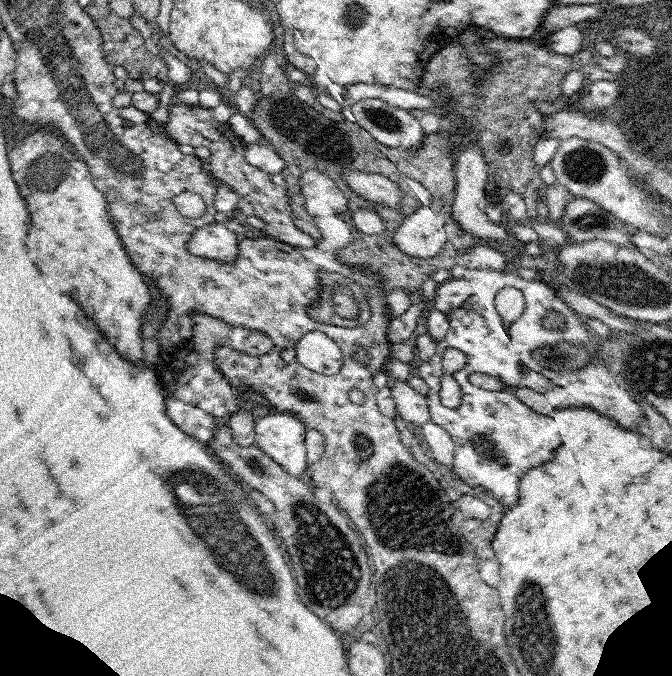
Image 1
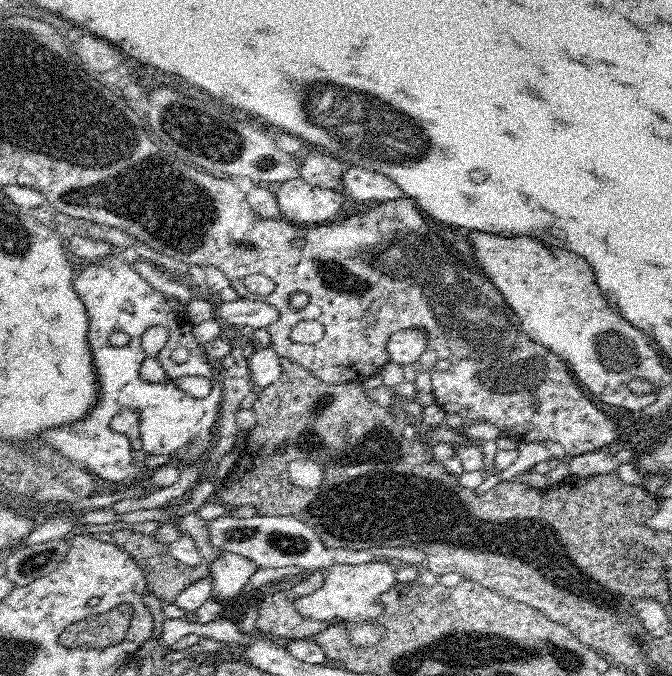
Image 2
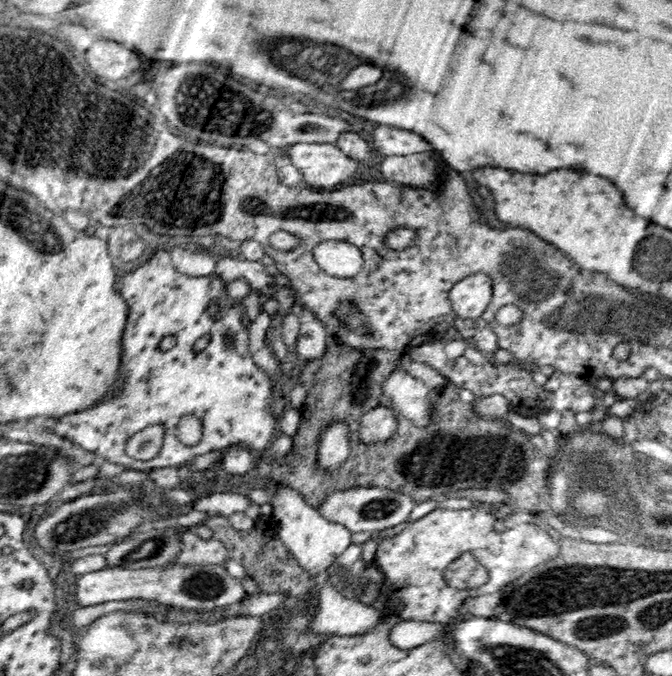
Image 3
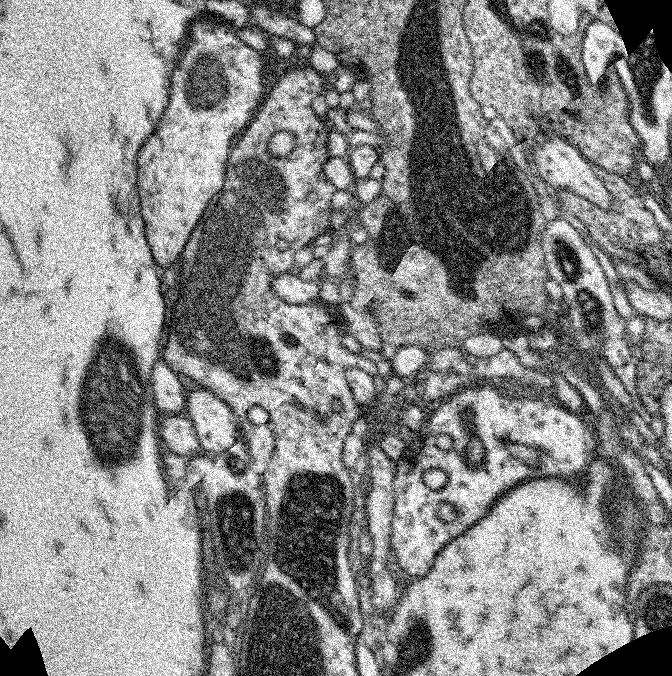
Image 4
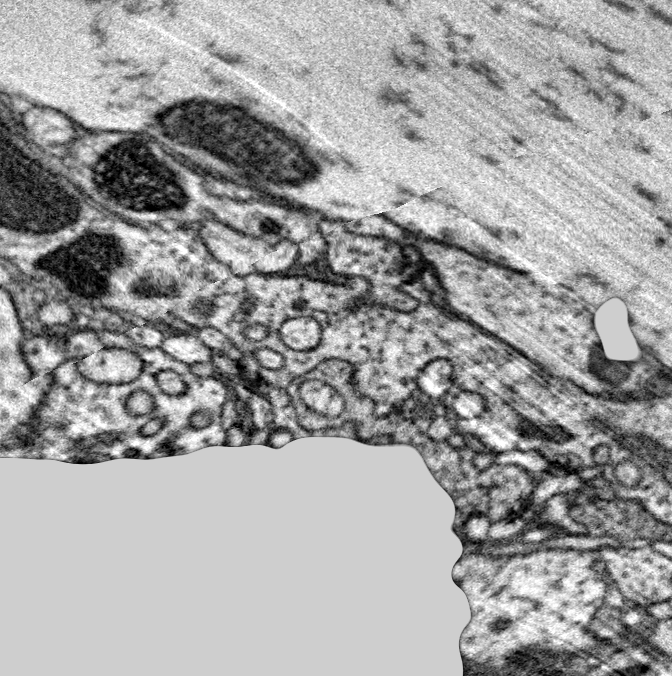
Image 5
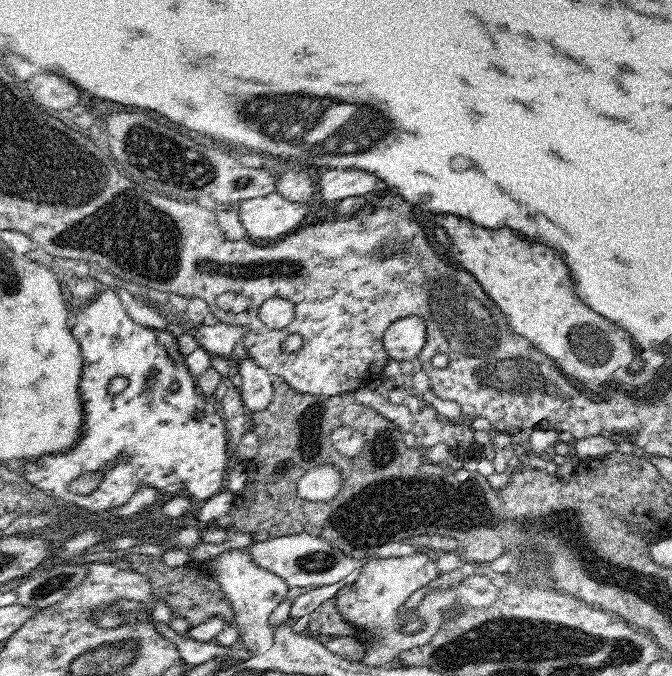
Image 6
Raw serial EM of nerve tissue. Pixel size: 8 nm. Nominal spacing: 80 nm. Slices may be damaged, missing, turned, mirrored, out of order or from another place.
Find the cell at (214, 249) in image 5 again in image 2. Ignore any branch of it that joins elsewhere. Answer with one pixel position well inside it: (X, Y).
(300, 203)

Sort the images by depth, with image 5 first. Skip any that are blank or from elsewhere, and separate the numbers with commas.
5, 1, 3, 6, 2, 4

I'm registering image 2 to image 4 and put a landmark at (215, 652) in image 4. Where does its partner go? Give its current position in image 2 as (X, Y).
(111, 56)

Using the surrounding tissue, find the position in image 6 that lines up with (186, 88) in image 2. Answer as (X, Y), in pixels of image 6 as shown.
(150, 120)

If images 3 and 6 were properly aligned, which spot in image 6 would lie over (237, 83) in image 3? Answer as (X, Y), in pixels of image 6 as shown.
(182, 133)

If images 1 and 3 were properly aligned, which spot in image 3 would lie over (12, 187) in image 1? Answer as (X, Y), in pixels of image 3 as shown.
(663, 219)

